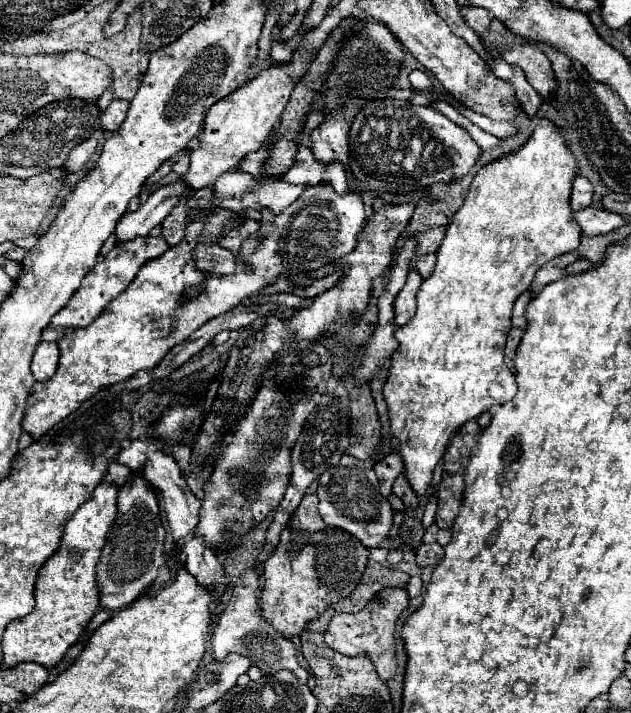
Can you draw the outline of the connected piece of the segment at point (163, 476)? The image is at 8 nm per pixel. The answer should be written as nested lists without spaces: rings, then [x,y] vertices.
[[[131,441],[129,447],[121,449],[117,455],[117,461],[119,463],[125,463],[131,467],[133,473],[139,473],[141,477],[145,477],[155,489],[163,491],[163,501],[165,501],[165,513],[167,513],[167,519],[169,519],[169,527],[171,527],[171,533],[175,537],[175,543],[183,541],[197,525],[199,521],[199,501],[197,497],[191,493],[191,489],[187,487],[183,475],[181,475],[181,469],[179,465],[175,463],[175,459],[171,455],[165,455],[163,449],[155,443],[155,441]]]

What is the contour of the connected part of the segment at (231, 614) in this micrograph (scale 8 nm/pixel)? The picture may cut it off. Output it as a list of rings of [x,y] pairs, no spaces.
[[[243,569],[237,585],[233,587],[231,601],[225,607],[225,611],[221,613],[221,617],[213,629],[211,643],[213,643],[215,659],[221,661],[229,653],[247,655],[251,659],[251,663],[255,667],[259,667],[263,673],[275,673],[279,669],[289,669],[305,683],[309,673],[303,667],[299,667],[299,661],[295,655],[297,653],[295,645],[289,639],[285,639],[281,633],[275,633],[275,629],[271,629],[271,625],[259,623],[259,621],[267,621],[259,609],[259,591],[261,591],[261,581],[259,581],[259,575],[255,573],[255,569]]]

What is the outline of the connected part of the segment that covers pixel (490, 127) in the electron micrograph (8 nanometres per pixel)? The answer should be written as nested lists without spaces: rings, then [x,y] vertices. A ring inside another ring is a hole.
[[[465,109],[463,115],[465,115],[471,123],[475,123],[475,125],[481,127],[483,131],[487,131],[487,133],[499,137],[499,139],[513,137],[513,135],[517,135],[517,131],[519,131],[519,127],[517,127],[515,123],[511,123],[511,121],[493,121],[493,119],[489,119],[489,117],[485,117],[485,115],[477,113],[477,111],[471,111],[471,109]]]

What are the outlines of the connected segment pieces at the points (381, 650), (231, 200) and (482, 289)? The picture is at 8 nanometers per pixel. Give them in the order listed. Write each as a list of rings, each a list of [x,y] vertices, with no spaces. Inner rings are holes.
[[[385,587],[381,589],[359,613],[339,613],[331,619],[331,623],[325,629],[325,643],[327,647],[349,655],[349,657],[359,657],[365,655],[373,661],[377,675],[387,681],[395,677],[397,661],[395,661],[395,649],[393,649],[393,633],[395,633],[395,623],[401,615],[401,611],[407,607],[409,597],[405,589],[395,589],[395,587]]]
[[[231,171],[225,173],[217,179],[215,189],[201,189],[195,193],[195,207],[201,209],[209,209],[209,207],[223,207],[229,209],[233,213],[243,213],[245,209],[267,209],[271,213],[281,213],[283,209],[287,209],[293,201],[297,201],[297,197],[301,197],[301,191],[305,187],[303,185],[291,185],[291,183],[283,183],[283,181],[261,181],[249,173],[243,171]]]
[[[541,119],[519,151],[479,169],[463,207],[447,225],[445,239],[437,251],[435,271],[421,283],[417,293],[417,313],[407,325],[395,331],[399,347],[391,357],[389,377],[383,385],[383,399],[389,409],[389,449],[375,449],[379,459],[389,453],[401,455],[403,475],[415,495],[427,493],[435,465],[443,457],[451,435],[463,423],[515,397],[515,375],[503,363],[513,303],[547,261],[579,247],[581,229],[573,223],[573,211],[569,207],[575,175],[577,161],[565,147],[561,129],[549,119]]]

